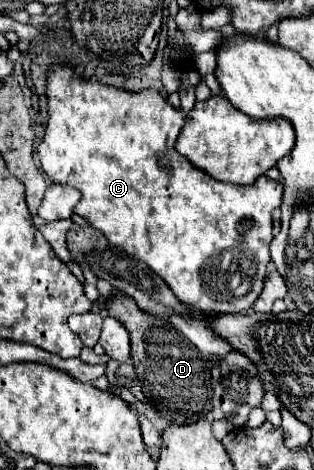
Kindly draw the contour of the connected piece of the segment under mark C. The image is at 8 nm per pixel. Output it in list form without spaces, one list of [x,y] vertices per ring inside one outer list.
[[[57,65],[57,67],[51,67],[51,71],[49,71],[47,97],[49,97],[49,123],[47,123],[45,137],[43,137],[37,151],[39,151],[43,171],[49,175],[49,179],[53,183],[67,183],[81,193],[81,199],[75,205],[73,213],[87,219],[89,225],[93,225],[97,231],[101,231],[107,237],[107,241],[111,241],[111,245],[121,247],[123,251],[131,253],[133,257],[137,257],[139,261],[149,265],[169,285],[169,289],[175,293],[175,297],[179,297],[179,301],[183,305],[193,307],[193,309],[201,309],[207,313],[245,313],[245,311],[249,311],[253,307],[253,303],[257,301],[259,293],[263,291],[263,279],[267,273],[267,263],[271,261],[271,257],[269,257],[269,243],[273,239],[271,213],[273,213],[273,209],[281,207],[283,181],[271,181],[269,177],[263,175],[253,185],[239,187],[233,183],[221,183],[221,181],[209,177],[205,171],[191,165],[183,155],[179,155],[175,151],[177,133],[181,133],[181,129],[185,125],[185,113],[173,109],[167,103],[167,99],[163,99],[155,89],[147,89],[141,93],[127,93],[127,91],[117,89],[117,87],[107,87],[107,85],[97,85],[93,81],[85,81],[85,79],[77,77],[71,67]]]

